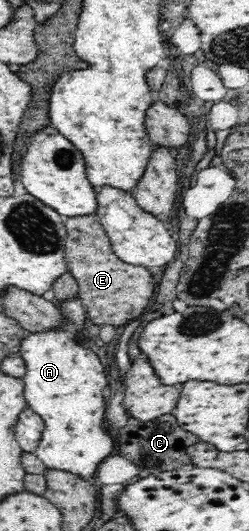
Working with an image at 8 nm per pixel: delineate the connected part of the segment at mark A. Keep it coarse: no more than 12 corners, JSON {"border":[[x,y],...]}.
{"border":[[76,294],[26,332],[24,396],[45,422],[34,453],[91,481],[112,454],[109,382]]}

